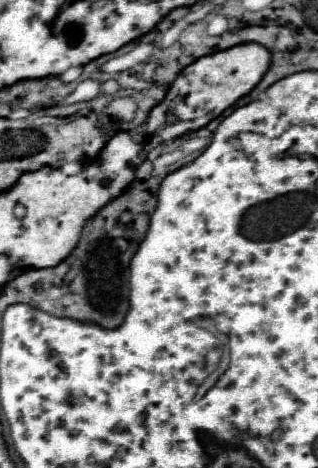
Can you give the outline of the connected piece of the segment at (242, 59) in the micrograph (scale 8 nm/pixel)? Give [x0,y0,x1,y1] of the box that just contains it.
[146,42,270,136]

